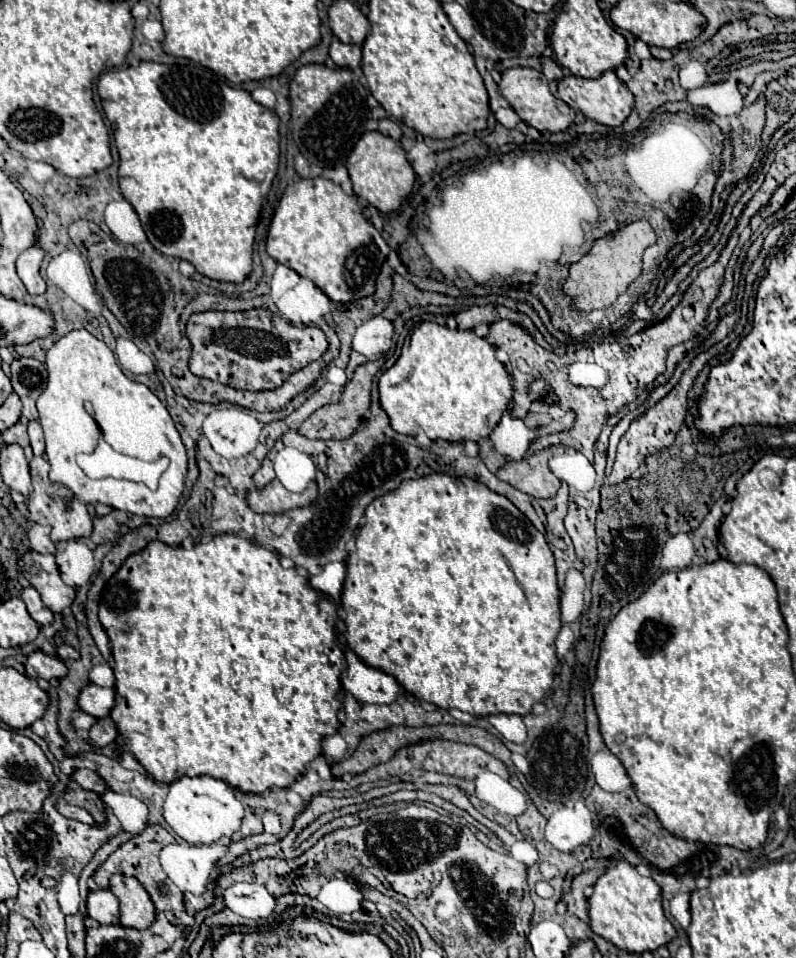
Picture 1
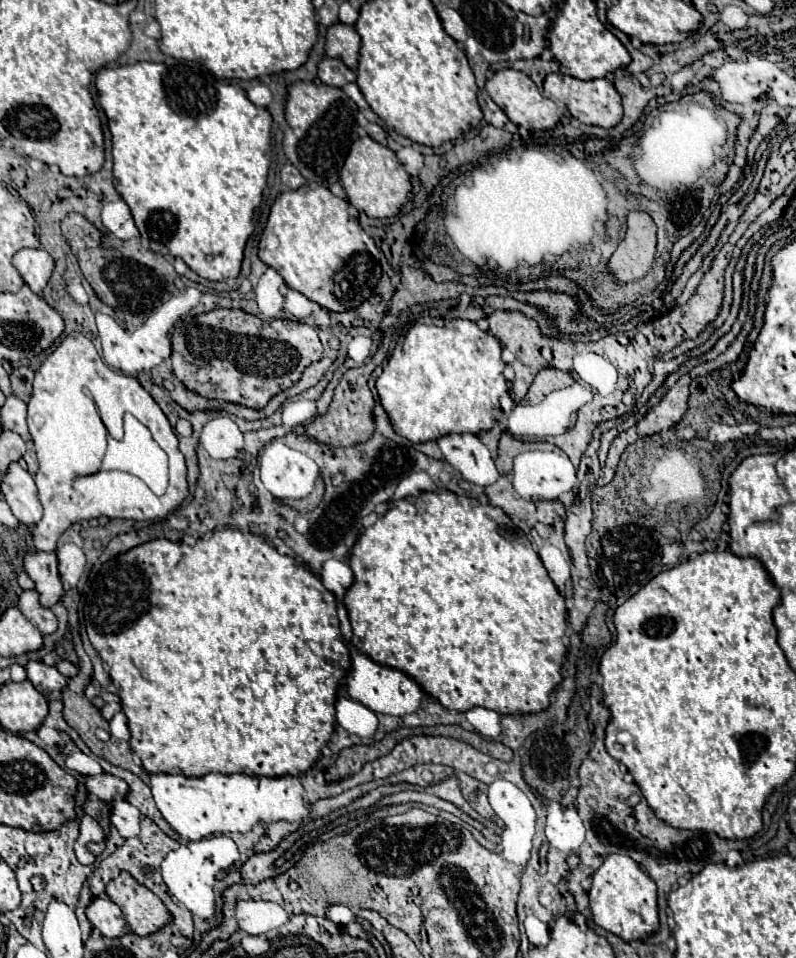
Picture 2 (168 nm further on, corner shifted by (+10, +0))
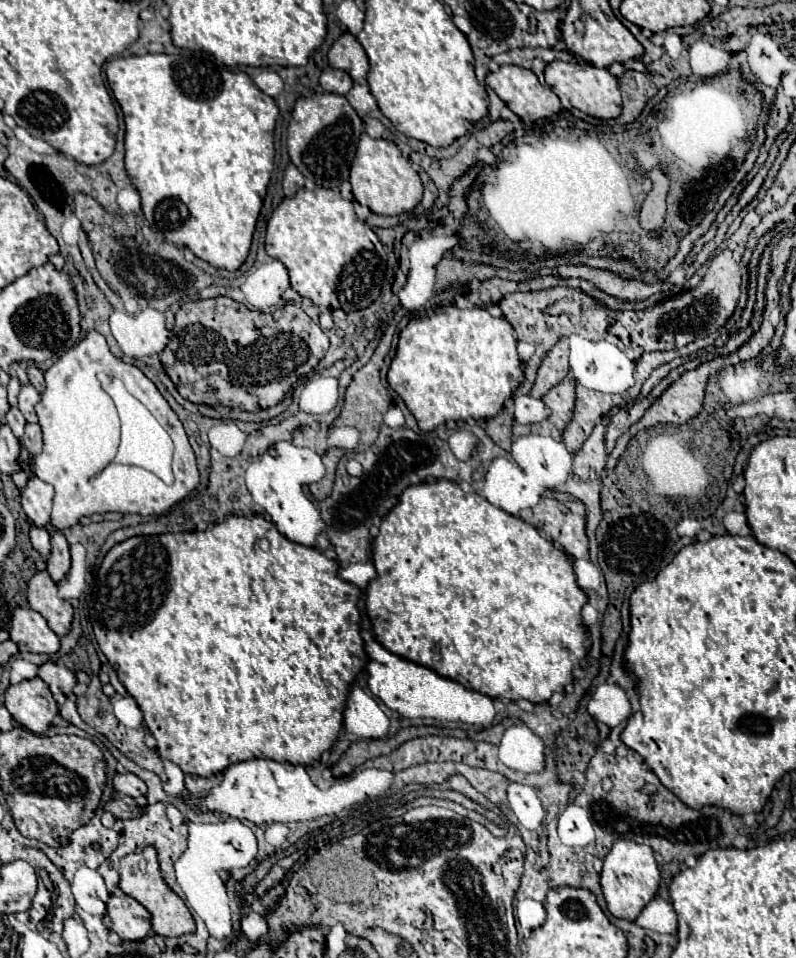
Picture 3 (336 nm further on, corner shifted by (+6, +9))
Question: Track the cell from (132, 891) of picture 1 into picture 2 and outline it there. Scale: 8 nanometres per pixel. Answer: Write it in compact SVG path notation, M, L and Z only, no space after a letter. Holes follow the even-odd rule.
M121 871L119 877L107 885L107 895L125 913L129 929L141 937L153 935L171 923L171 913L163 901L127 871Z

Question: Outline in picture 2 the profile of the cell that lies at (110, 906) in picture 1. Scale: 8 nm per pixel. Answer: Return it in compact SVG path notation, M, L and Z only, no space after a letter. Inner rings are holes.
M99 895L87 907L87 917L95 929L101 931L105 937L123 937L127 933L127 921L121 909L107 897Z

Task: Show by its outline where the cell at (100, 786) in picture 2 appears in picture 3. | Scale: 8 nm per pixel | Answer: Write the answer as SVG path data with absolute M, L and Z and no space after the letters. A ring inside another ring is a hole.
M127 772L127 774L115 774L113 786L115 786L115 790L119 794L127 794L127 796L133 796L133 798L143 796L147 792L145 782L141 778L137 778L135 774L131 774L131 772Z

